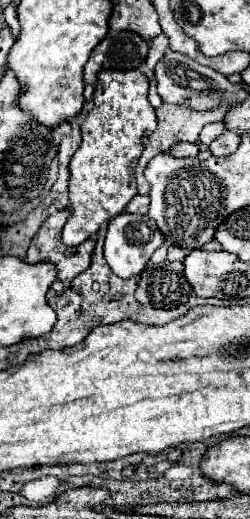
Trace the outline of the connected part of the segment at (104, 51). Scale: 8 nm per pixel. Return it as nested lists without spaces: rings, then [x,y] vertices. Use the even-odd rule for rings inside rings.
[[[117,32],[113,36],[105,36],[85,64],[85,82],[93,84],[97,80],[97,72],[101,70],[139,68],[145,62],[149,48],[151,42],[135,32]]]

